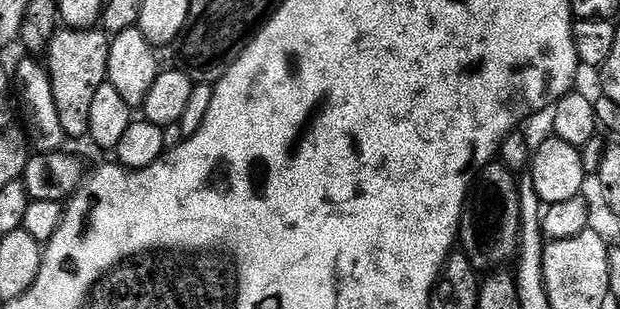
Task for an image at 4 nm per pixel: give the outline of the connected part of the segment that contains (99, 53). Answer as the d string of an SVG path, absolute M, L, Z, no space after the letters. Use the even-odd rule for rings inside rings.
M103 33L101 40L51 40L45 51L45 69L51 77L53 100L59 109L62 129L71 138L89 135L89 112L97 97L97 88L107 81L111 38ZM47 57L47 58L46 58Z

